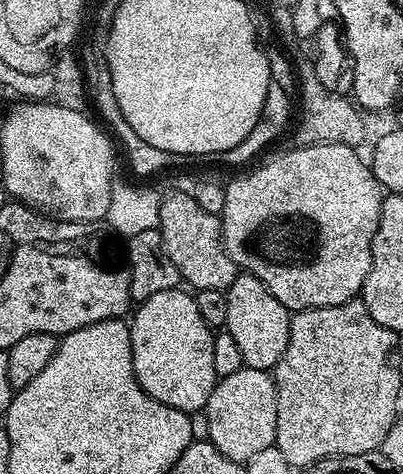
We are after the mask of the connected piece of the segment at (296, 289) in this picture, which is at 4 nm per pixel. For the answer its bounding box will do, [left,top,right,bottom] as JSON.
[221,145,385,310]

